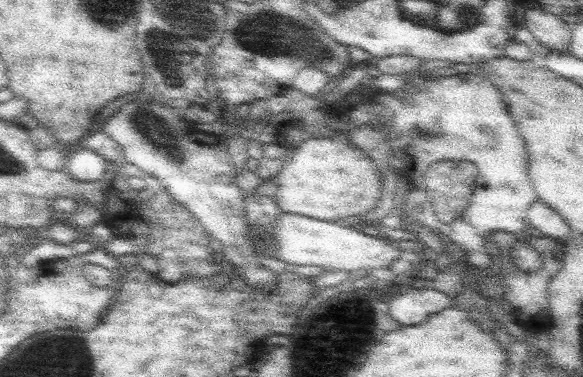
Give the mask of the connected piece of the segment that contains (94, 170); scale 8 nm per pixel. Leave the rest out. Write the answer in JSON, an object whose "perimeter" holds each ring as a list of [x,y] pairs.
{"perimeter":[[[80,145],[69,152],[66,170],[82,182],[95,182],[103,177],[110,164],[98,152]]]}

